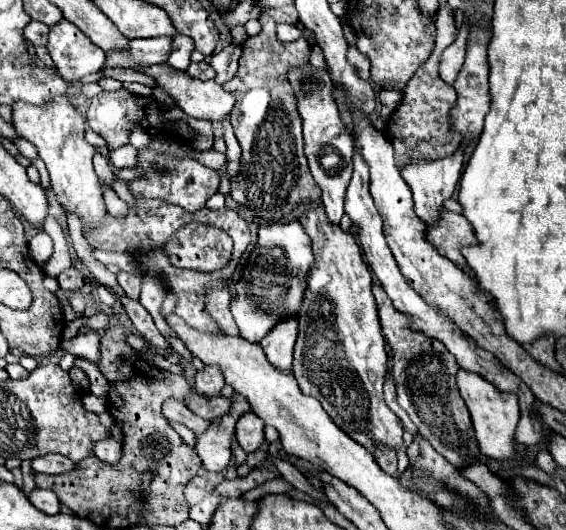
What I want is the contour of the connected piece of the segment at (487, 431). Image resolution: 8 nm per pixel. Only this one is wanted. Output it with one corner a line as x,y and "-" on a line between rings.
464,369
458,371
458,387
462,399
470,409
480,453
496,461
512,461
516,457
516,445
518,445
516,443
516,425
520,419
518,397
514,393
500,393
492,383

